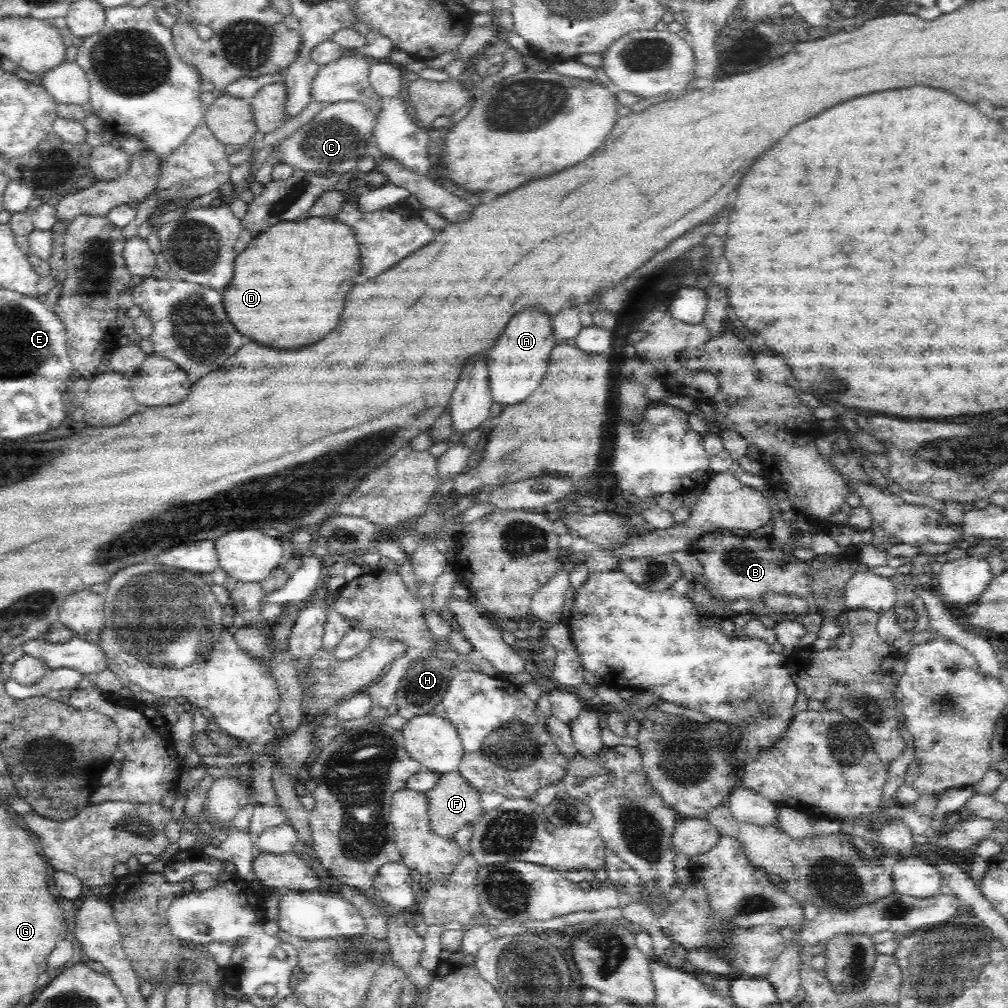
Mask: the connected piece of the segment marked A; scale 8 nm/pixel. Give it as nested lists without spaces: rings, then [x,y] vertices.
[[[524,310],[518,312],[506,326],[504,336],[496,342],[496,346],[488,354],[488,388],[493,402],[503,407],[518,404],[526,400],[542,382],[548,366],[548,356],[556,345],[552,336],[550,320],[540,310]]]

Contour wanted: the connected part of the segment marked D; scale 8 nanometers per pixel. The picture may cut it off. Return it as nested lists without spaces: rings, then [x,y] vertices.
[[[328,217],[286,221],[260,232],[245,249],[236,258],[234,280],[224,294],[226,314],[240,334],[250,336],[258,344],[292,350],[308,346],[332,332],[344,310],[346,294],[352,290],[350,278],[354,278],[362,264],[352,227]]]

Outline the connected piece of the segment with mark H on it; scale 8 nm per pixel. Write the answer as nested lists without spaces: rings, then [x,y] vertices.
[[[435,654],[412,660],[400,680],[400,685],[397,687],[397,694],[395,695],[394,704],[398,707],[400,717],[408,721],[419,715],[433,713],[434,706],[438,706],[444,700],[444,696],[446,696],[446,692],[450,688],[450,680],[458,672],[458,669],[454,666],[454,661],[440,658]]]

